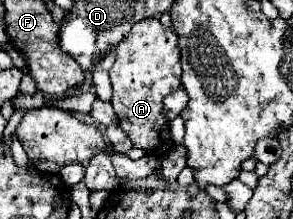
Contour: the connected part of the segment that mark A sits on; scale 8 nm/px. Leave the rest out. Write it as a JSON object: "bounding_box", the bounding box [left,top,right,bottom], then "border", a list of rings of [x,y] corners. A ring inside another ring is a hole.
{"bounding_box":[109,18,181,158],"border":[[[147,18],[137,22],[115,50],[117,58],[109,70],[109,76],[113,86],[111,104],[119,118],[119,126],[133,142],[133,148],[141,148],[163,158],[175,146],[169,130],[169,120],[163,116],[163,98],[181,86],[177,34],[163,26],[157,18]]]}

